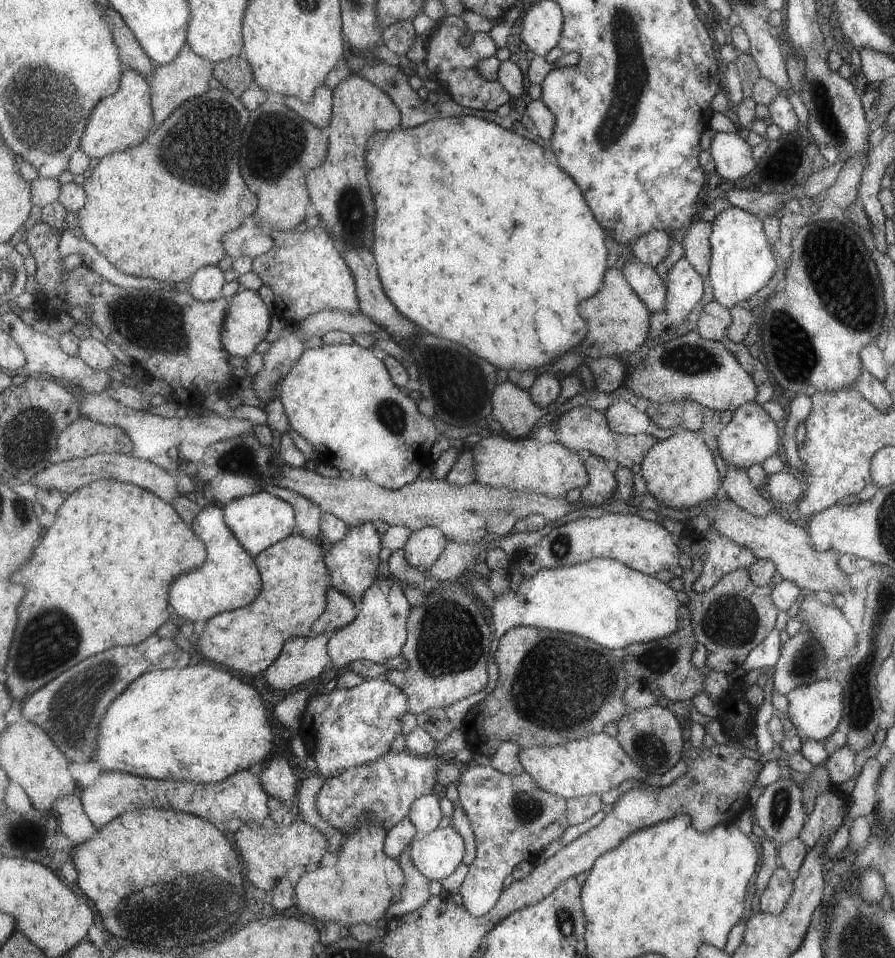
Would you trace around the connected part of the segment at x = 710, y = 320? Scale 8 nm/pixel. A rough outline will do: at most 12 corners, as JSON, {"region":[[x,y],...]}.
{"region":[[711,300],[701,310],[693,332],[720,341],[732,318]]}

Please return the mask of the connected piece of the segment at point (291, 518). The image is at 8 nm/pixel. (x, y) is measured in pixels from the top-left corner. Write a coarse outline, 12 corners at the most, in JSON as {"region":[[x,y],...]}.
{"region":[[274,491],[223,506],[255,557],[292,536],[296,509]]}

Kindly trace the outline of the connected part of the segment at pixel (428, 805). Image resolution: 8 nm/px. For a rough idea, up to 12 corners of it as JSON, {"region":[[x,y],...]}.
{"region":[[421,796],[409,818],[419,836],[437,831],[444,819],[440,799]]}

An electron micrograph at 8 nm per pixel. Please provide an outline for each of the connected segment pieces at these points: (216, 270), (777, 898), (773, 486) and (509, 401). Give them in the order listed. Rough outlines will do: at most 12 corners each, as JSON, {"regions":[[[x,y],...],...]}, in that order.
{"regions":[[[207,265],[187,290],[200,301],[222,297],[225,272]],[[775,868],[754,908],[779,914],[792,895],[792,875]],[[788,468],[770,474],[762,491],[778,504],[804,495],[803,481]],[[513,382],[493,392],[493,417],[510,439],[531,436],[548,412]]]}

